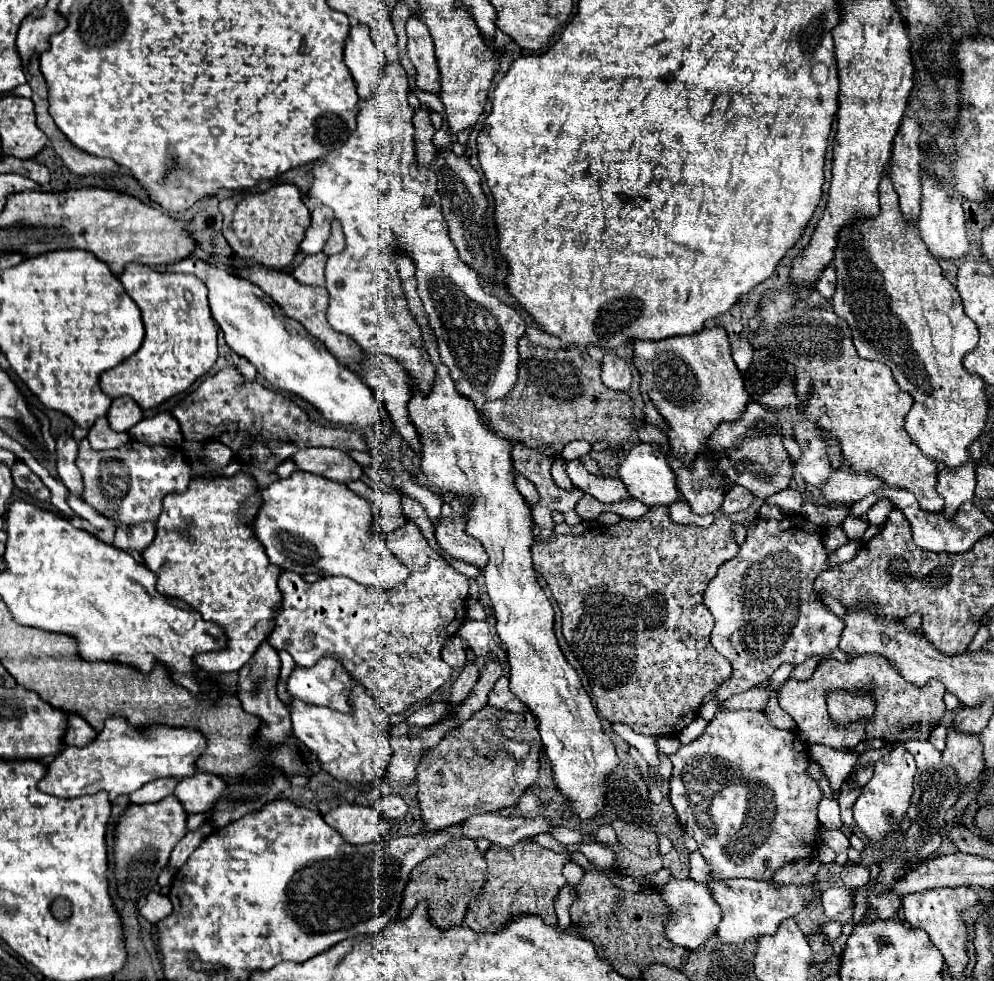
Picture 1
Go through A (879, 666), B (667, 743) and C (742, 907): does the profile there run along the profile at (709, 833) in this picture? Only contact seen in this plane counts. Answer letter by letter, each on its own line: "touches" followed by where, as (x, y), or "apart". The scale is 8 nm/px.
A: touches (802, 740)
B: touches (675, 751)
C: touches (727, 879)

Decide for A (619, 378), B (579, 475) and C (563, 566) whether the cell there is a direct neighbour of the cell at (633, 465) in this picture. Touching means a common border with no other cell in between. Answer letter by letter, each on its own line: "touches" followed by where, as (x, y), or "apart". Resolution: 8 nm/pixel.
A: apart
B: touches (626, 486)
C: touches (660, 504)

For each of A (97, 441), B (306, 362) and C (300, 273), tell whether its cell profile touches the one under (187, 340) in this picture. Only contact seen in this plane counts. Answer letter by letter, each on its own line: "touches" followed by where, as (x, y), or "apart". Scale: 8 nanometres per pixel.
A: touches (113, 428)
B: touches (207, 293)
C: apart

